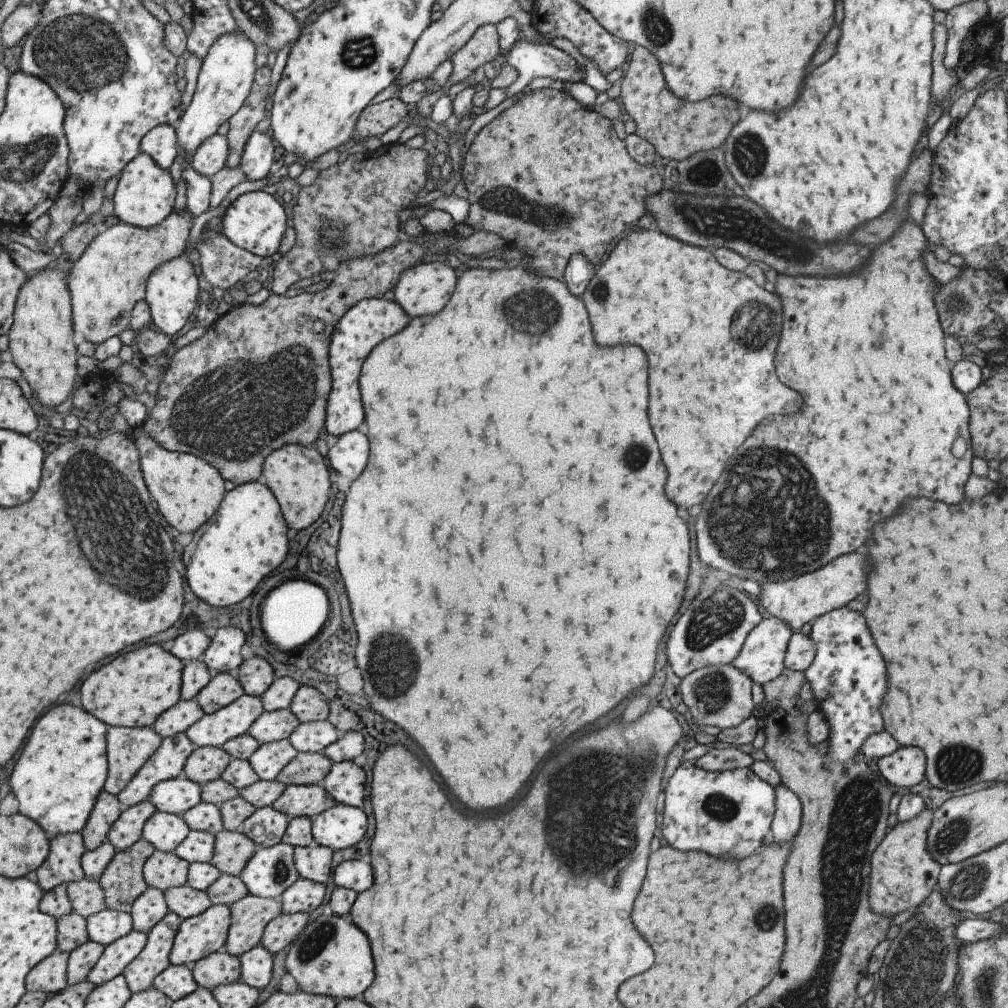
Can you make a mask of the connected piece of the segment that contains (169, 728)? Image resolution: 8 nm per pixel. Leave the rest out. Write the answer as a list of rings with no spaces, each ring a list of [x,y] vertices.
[[[181,699],[174,706],[165,710],[160,716],[157,716],[150,728],[163,739],[184,733],[191,724],[200,720],[203,716],[203,710],[199,708],[194,699],[185,701]]]

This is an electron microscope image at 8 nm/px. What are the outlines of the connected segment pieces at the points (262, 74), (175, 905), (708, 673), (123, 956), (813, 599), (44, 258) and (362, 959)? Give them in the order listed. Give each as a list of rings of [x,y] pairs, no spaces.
[[[261,66],[256,68],[249,94],[241,108],[231,116],[226,140],[228,141],[228,156],[225,168],[237,168],[240,164],[243,148],[247,138],[254,132],[257,123],[267,116],[267,90],[269,90],[270,68]]]
[[[188,885],[170,887],[164,892],[168,912],[177,914],[181,921],[205,912],[211,906],[206,891],[191,889]]]
[[[731,663],[707,666],[687,674],[679,683],[681,701],[687,708],[688,721],[694,729],[716,726],[720,730],[735,728],[751,716],[754,704],[751,699],[752,682]]]
[[[132,930],[129,934],[113,940],[113,943],[107,944],[99,960],[89,970],[86,981],[97,987],[121,974],[125,966],[141,952],[146,940],[146,932]]]
[[[845,554],[823,568],[807,572],[803,576],[781,582],[761,582],[758,584],[759,597],[755,597],[755,602],[770,616],[783,620],[783,624],[787,624],[792,633],[797,633],[810,620],[815,620],[831,610],[846,607],[851,598],[863,592],[867,568],[869,566],[861,554]]]
[[[61,237],[57,239],[51,252],[48,254],[43,254],[43,252],[35,253],[21,244],[10,241],[6,243],[4,248],[9,256],[11,256],[16,266],[18,266],[28,276],[31,276],[31,274],[35,274],[35,272],[61,261],[63,250],[61,250],[59,240],[61,240]]]
[[[325,912],[310,920],[303,932],[290,945],[285,958],[285,972],[298,986],[298,990],[315,996],[329,996],[331,1000],[347,1000],[359,996],[373,980],[373,960],[369,942],[361,930],[349,922],[348,915]]]

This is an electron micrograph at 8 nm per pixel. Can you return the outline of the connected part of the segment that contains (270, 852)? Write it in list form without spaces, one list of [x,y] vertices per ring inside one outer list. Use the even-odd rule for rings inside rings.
[[[283,841],[274,846],[257,847],[238,877],[247,893],[255,897],[279,898],[298,878],[293,850],[293,846]]]

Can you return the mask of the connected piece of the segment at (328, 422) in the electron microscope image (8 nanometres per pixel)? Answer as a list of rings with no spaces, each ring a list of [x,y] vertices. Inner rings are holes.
[[[385,298],[363,299],[349,308],[339,320],[336,331],[329,340],[329,372],[331,372],[331,392],[325,410],[324,427],[329,435],[339,436],[343,432],[355,430],[363,420],[363,410],[359,402],[357,378],[359,368],[369,350],[379,342],[399,332],[407,324],[407,314],[395,302]]]

